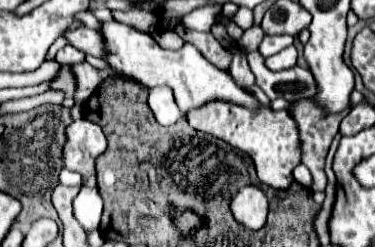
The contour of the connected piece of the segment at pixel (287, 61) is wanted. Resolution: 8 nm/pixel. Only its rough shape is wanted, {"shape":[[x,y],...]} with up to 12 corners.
{"shape":[[296,48],[268,56],[266,68],[274,72],[296,64]]}

